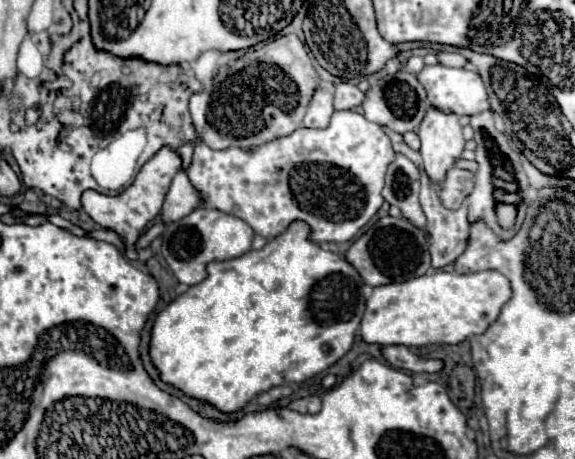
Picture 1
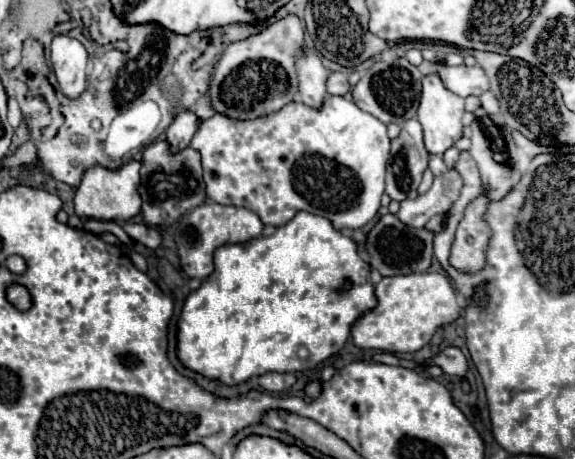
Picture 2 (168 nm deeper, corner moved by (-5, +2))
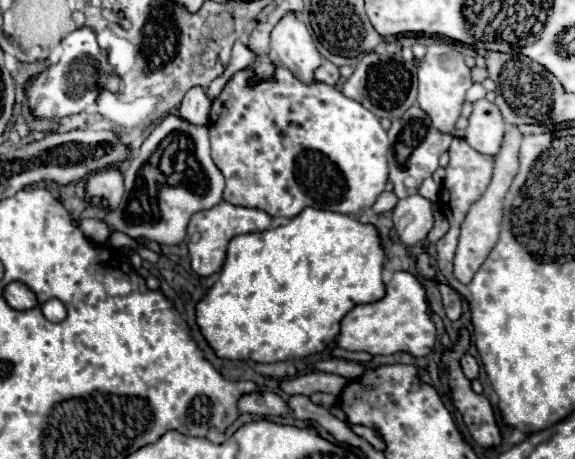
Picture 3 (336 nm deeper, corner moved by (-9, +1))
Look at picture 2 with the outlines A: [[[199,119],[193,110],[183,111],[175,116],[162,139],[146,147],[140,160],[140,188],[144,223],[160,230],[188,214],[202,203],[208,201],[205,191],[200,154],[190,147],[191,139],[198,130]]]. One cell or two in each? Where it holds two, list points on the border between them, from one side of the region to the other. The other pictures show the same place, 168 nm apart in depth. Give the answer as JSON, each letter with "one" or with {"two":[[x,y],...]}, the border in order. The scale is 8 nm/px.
{"A":{"two":[[162,139],[166,141],[172,151],[180,151],[189,146]]}}

